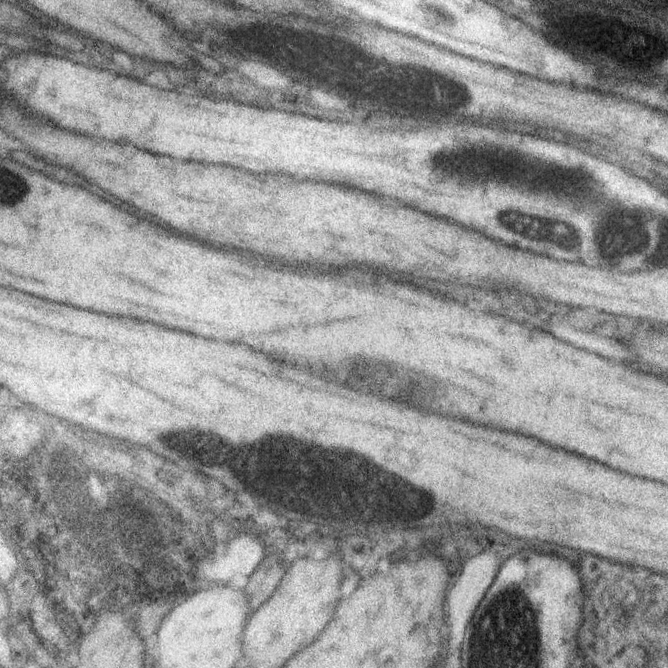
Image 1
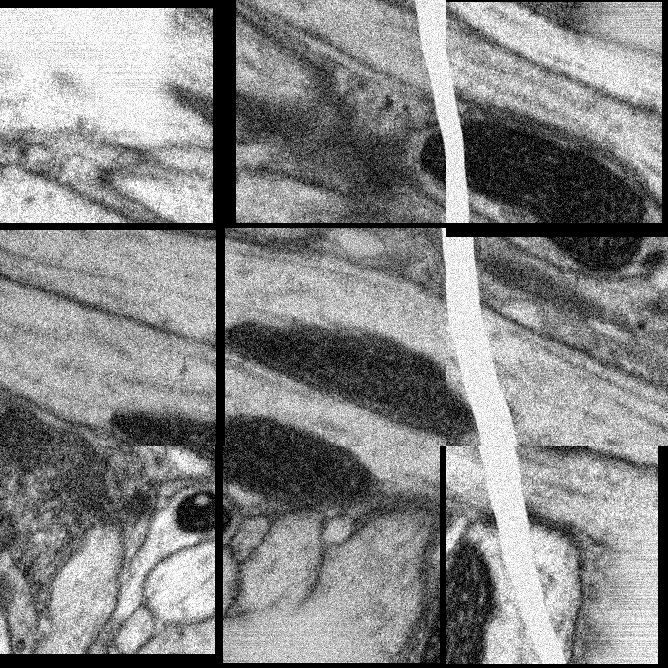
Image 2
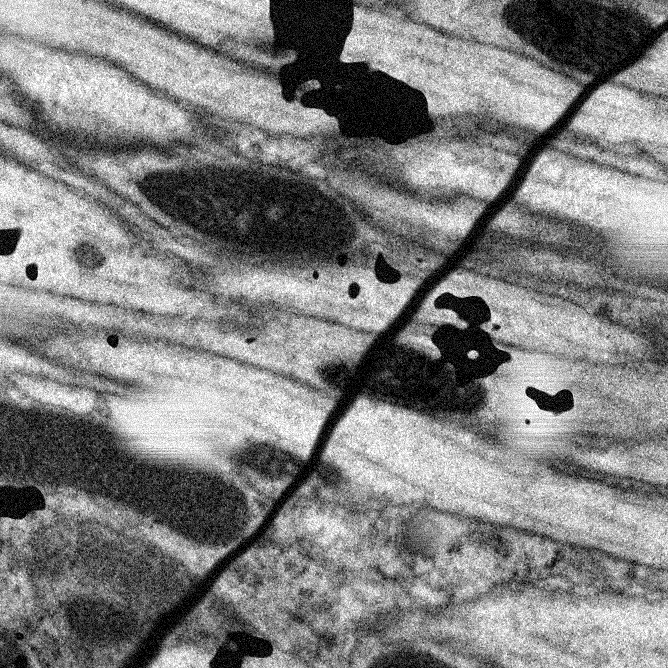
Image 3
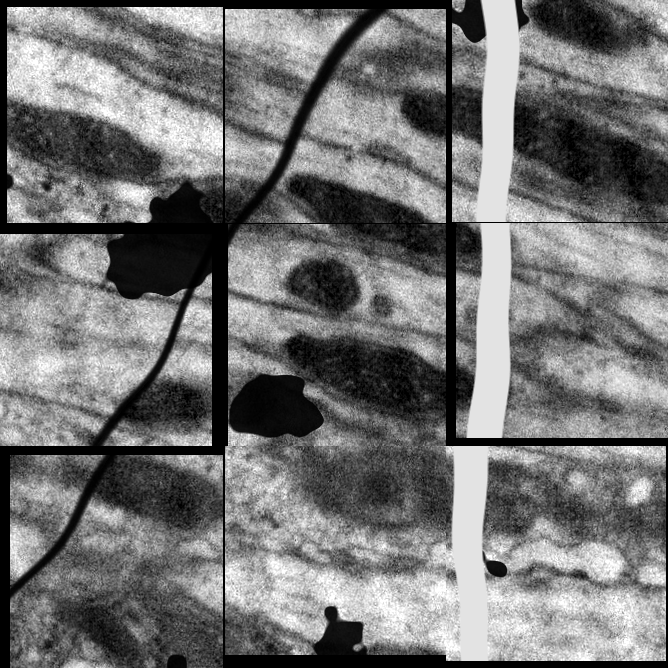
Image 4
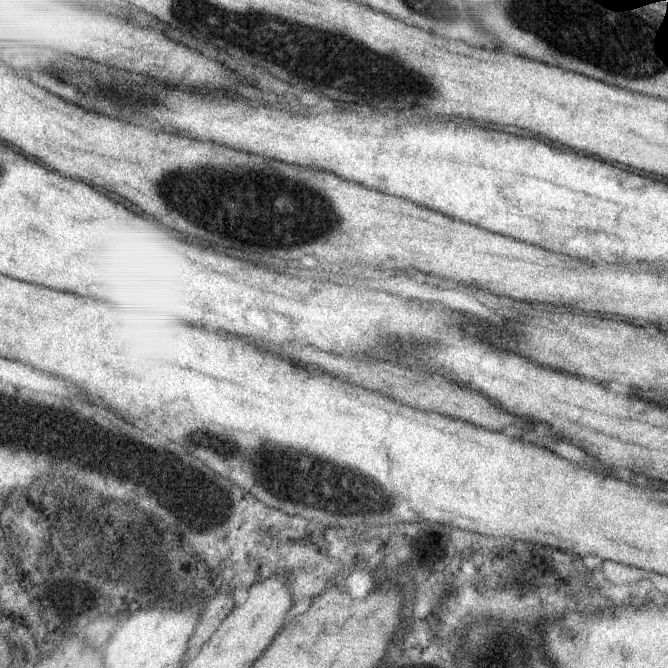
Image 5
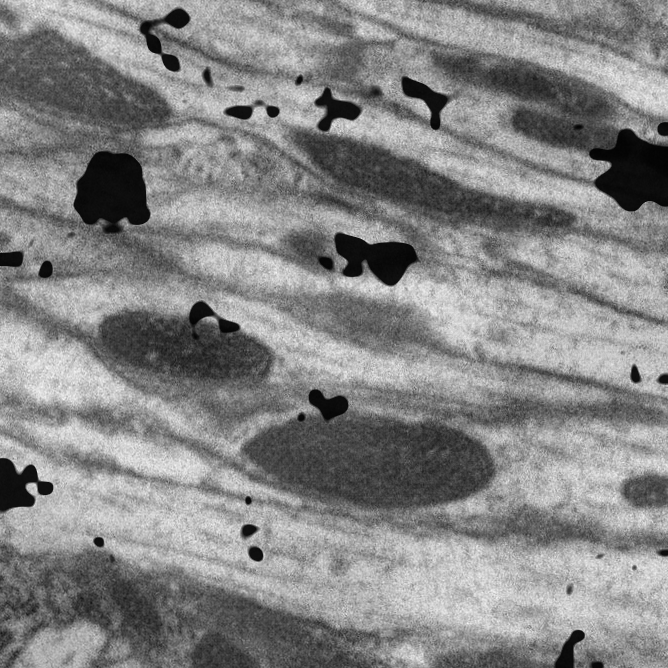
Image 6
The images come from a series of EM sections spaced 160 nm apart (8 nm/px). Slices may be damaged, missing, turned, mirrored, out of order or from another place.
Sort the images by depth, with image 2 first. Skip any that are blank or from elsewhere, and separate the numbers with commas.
2, 1, 5, 3, 4, 6

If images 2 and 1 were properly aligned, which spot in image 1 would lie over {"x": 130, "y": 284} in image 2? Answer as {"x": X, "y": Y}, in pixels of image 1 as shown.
{"x": 161, "y": 297}

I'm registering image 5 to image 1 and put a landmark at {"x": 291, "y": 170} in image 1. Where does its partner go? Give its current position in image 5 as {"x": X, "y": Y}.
{"x": 286, "y": 161}

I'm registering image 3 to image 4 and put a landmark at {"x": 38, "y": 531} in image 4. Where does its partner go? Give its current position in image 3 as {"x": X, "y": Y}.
{"x": 54, "y": 529}

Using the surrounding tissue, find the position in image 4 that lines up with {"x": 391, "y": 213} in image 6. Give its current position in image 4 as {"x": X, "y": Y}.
{"x": 388, "y": 258}

